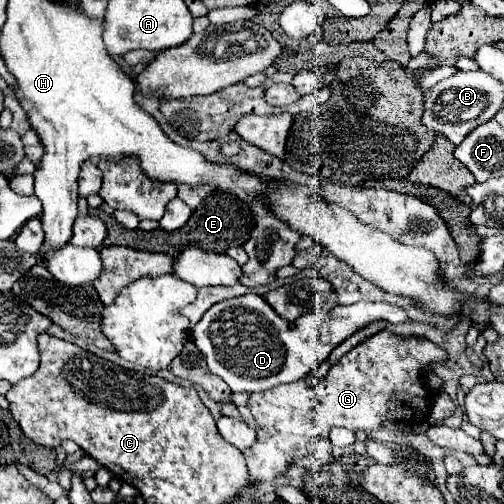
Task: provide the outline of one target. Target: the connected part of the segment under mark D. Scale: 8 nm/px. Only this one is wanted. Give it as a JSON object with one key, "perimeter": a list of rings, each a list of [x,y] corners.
{"perimeter":[[[246,294],[214,304],[192,328],[190,340],[208,360],[210,372],[220,376],[232,392],[262,392],[276,384],[292,384],[306,378],[330,352],[346,338],[376,320],[390,324],[406,322],[402,308],[386,302],[362,300],[350,306],[338,306],[330,312],[308,312],[294,322],[280,318],[258,294]]]}

